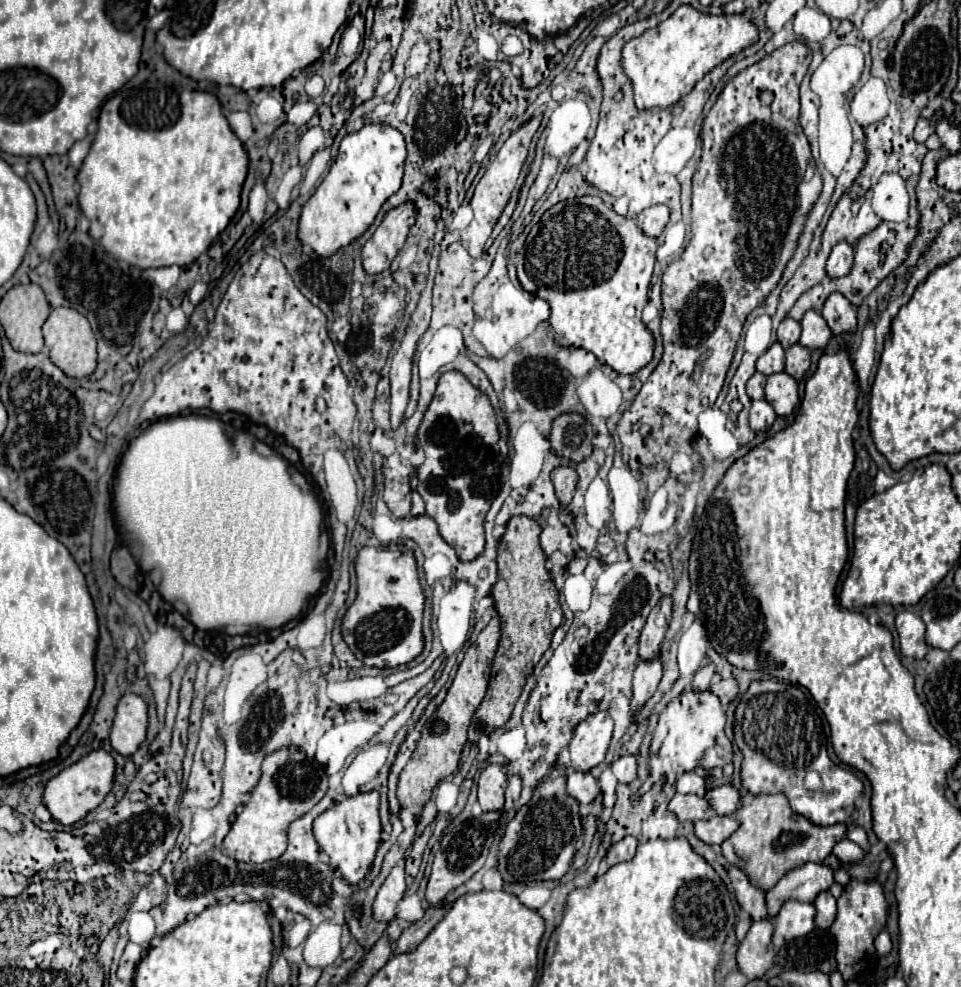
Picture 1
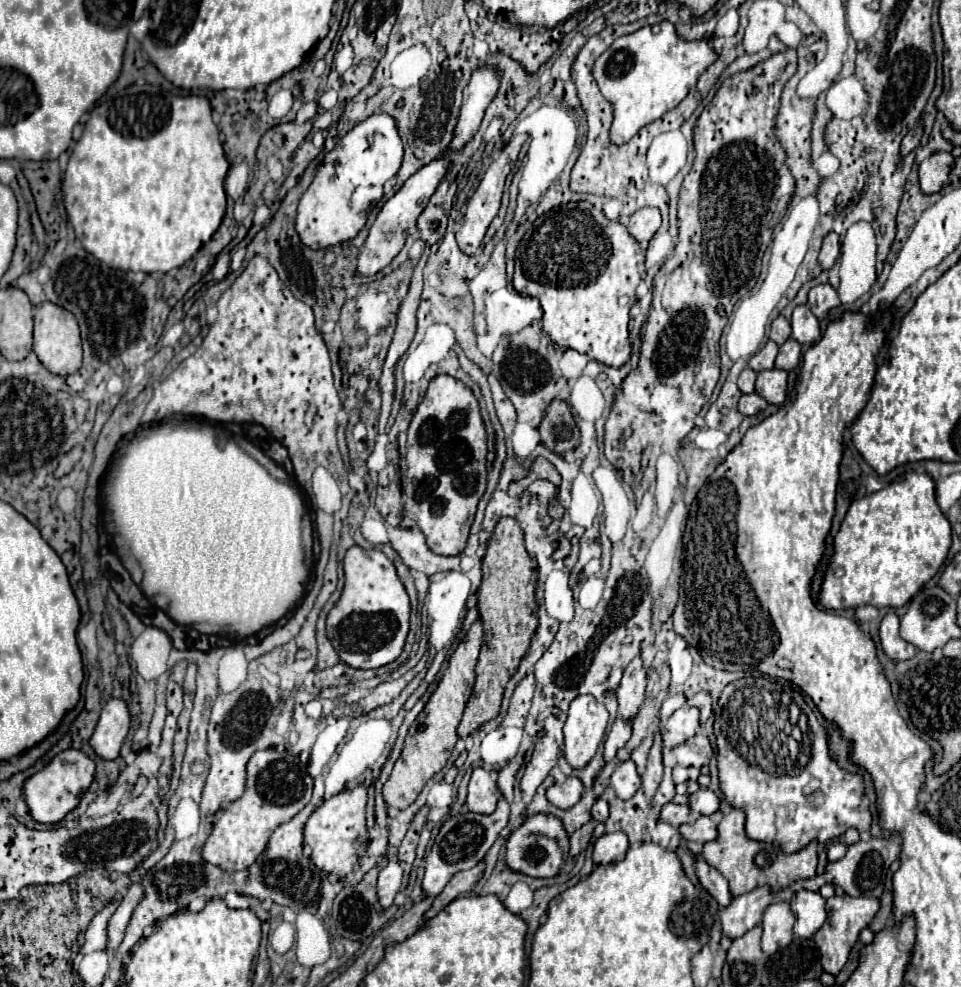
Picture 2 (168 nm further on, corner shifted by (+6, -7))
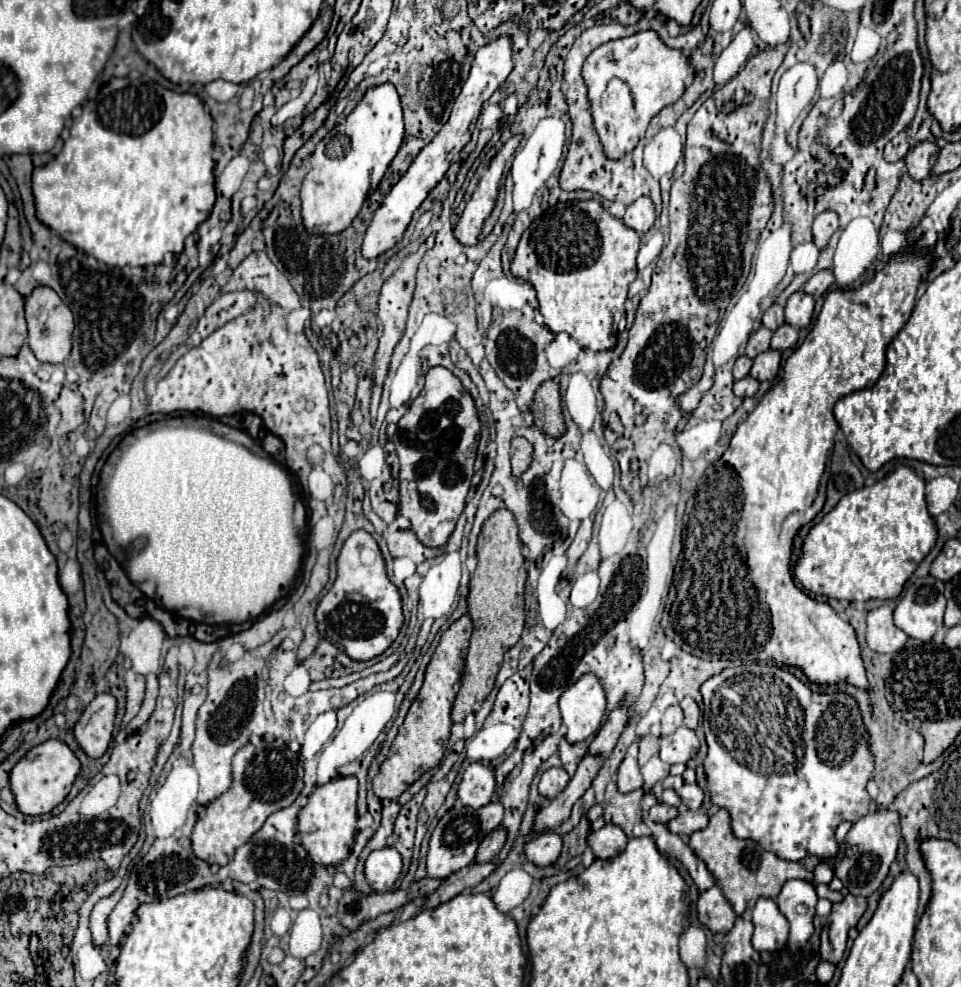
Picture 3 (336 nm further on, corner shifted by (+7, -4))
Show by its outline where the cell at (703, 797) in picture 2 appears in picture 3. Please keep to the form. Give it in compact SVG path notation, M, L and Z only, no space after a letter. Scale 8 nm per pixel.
M683 784L677 790L681 802L689 808L689 810L699 810L701 802L703 802L703 790L697 784Z

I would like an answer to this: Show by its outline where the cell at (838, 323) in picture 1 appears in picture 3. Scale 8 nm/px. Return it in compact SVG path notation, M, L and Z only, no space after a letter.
M819 270L819 272L815 272L815 274L803 284L803 290L809 292L811 296L819 298L819 296L823 296L823 294L831 288L833 282L835 282L835 276L833 276L831 270Z

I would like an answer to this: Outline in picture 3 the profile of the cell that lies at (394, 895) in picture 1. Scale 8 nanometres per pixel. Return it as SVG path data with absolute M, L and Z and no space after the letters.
M393 846L373 850L365 860L365 878L375 892L387 892L401 874L401 856Z

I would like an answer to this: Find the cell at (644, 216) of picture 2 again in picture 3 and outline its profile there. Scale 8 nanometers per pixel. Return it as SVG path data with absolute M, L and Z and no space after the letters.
M641 196L633 204L627 206L623 222L625 222L625 226L637 230L639 234L645 234L653 226L655 218L657 218L655 216L655 206L653 206L651 198L649 196Z

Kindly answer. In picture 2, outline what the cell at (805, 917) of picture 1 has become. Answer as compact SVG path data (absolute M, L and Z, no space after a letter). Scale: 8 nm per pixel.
M784 901L772 903L764 911L764 919L762 919L762 927L764 927L762 951L772 955L778 949L788 947L788 943L792 943L792 939L794 939L794 931L792 931L794 921L796 921L796 917L788 903L784 903Z

